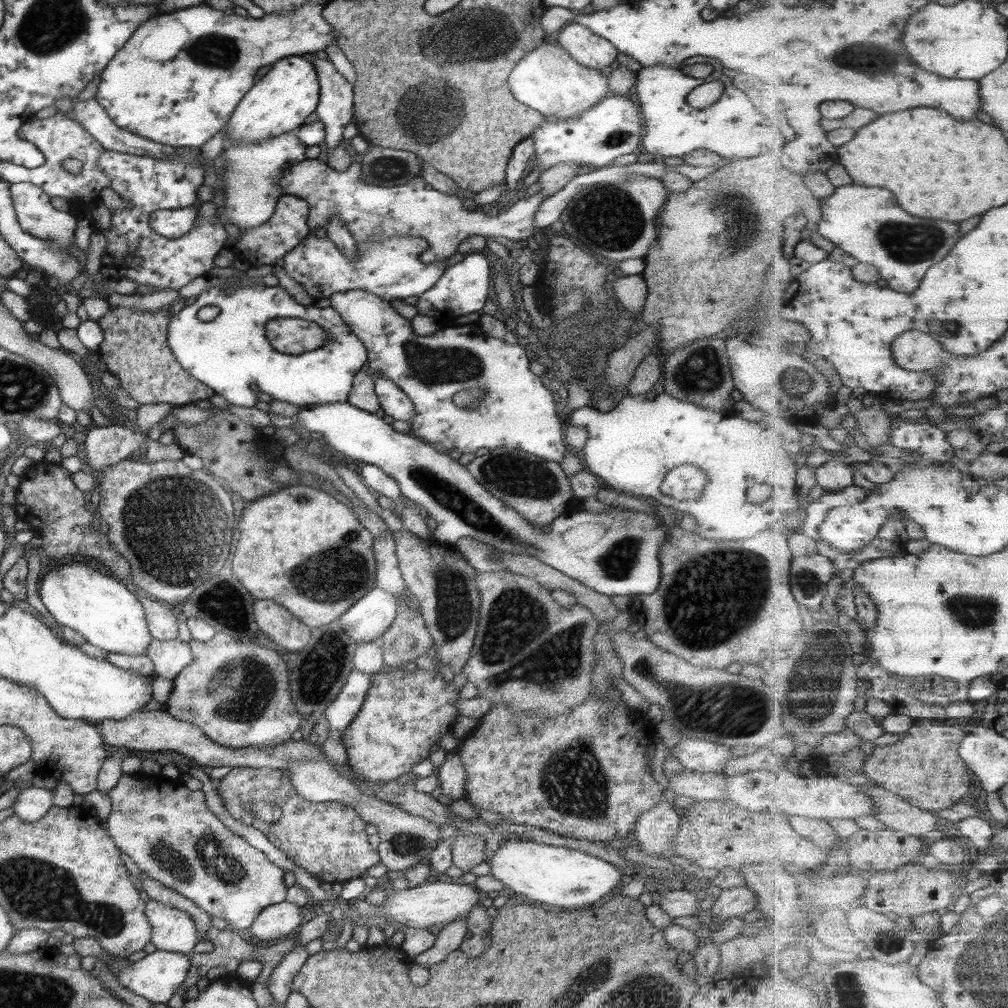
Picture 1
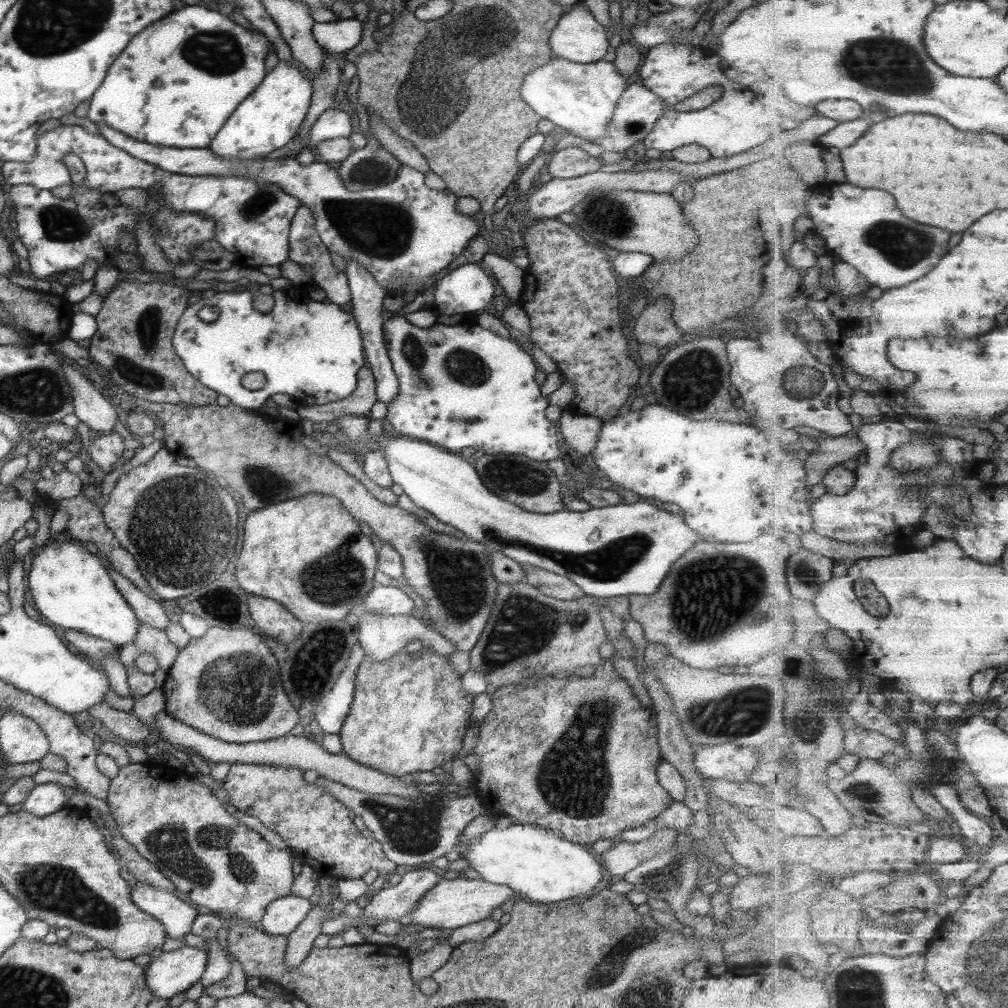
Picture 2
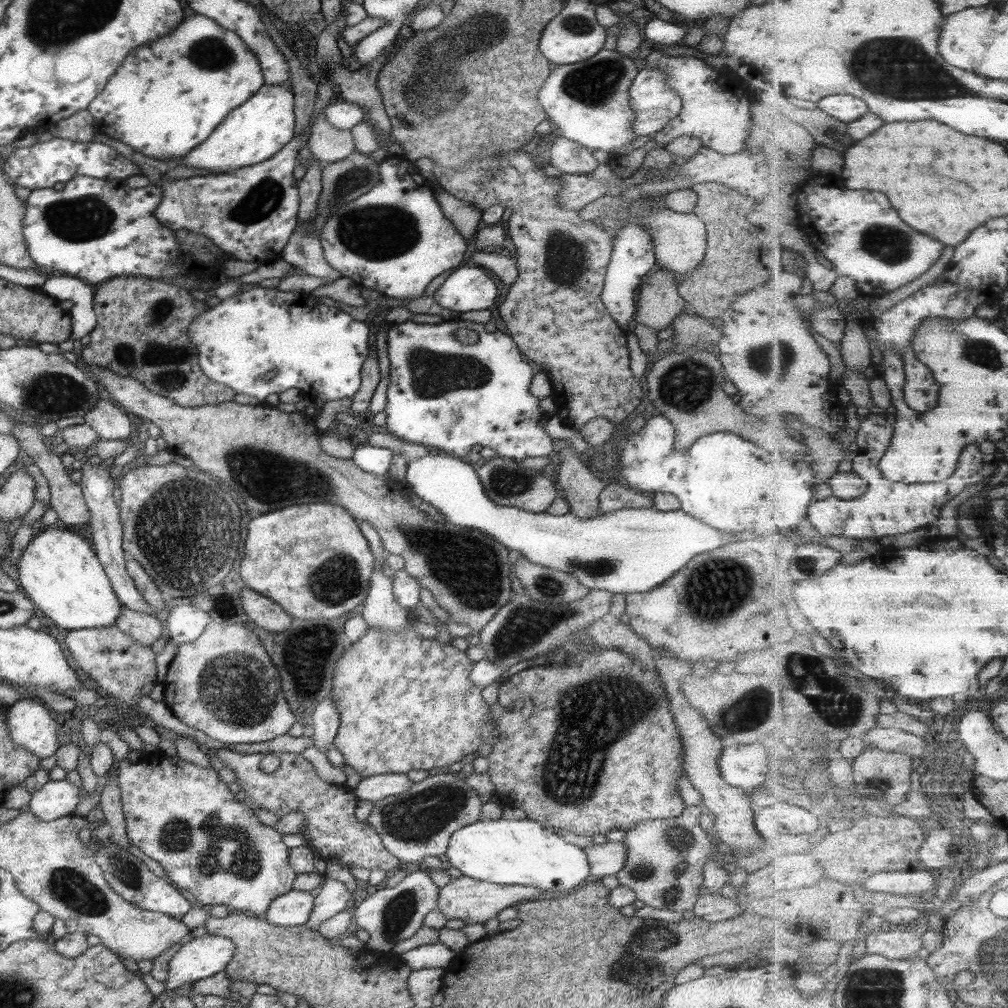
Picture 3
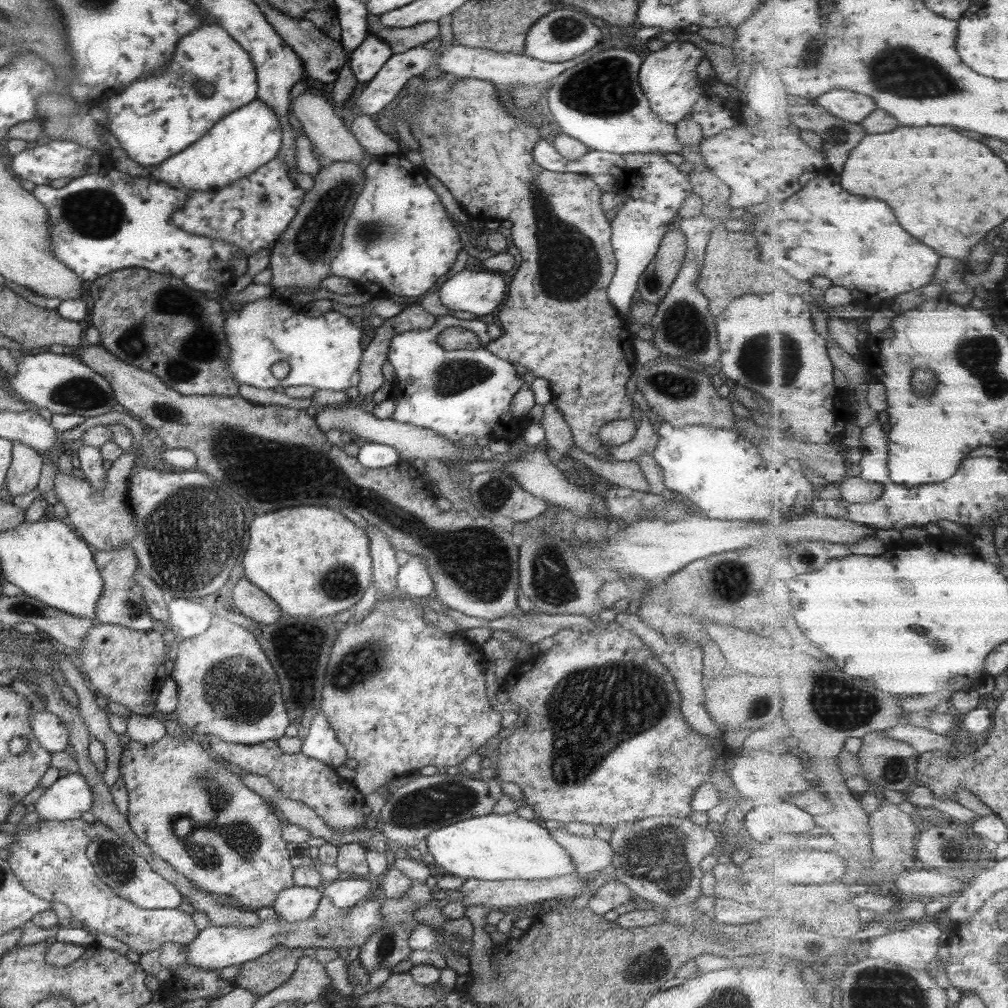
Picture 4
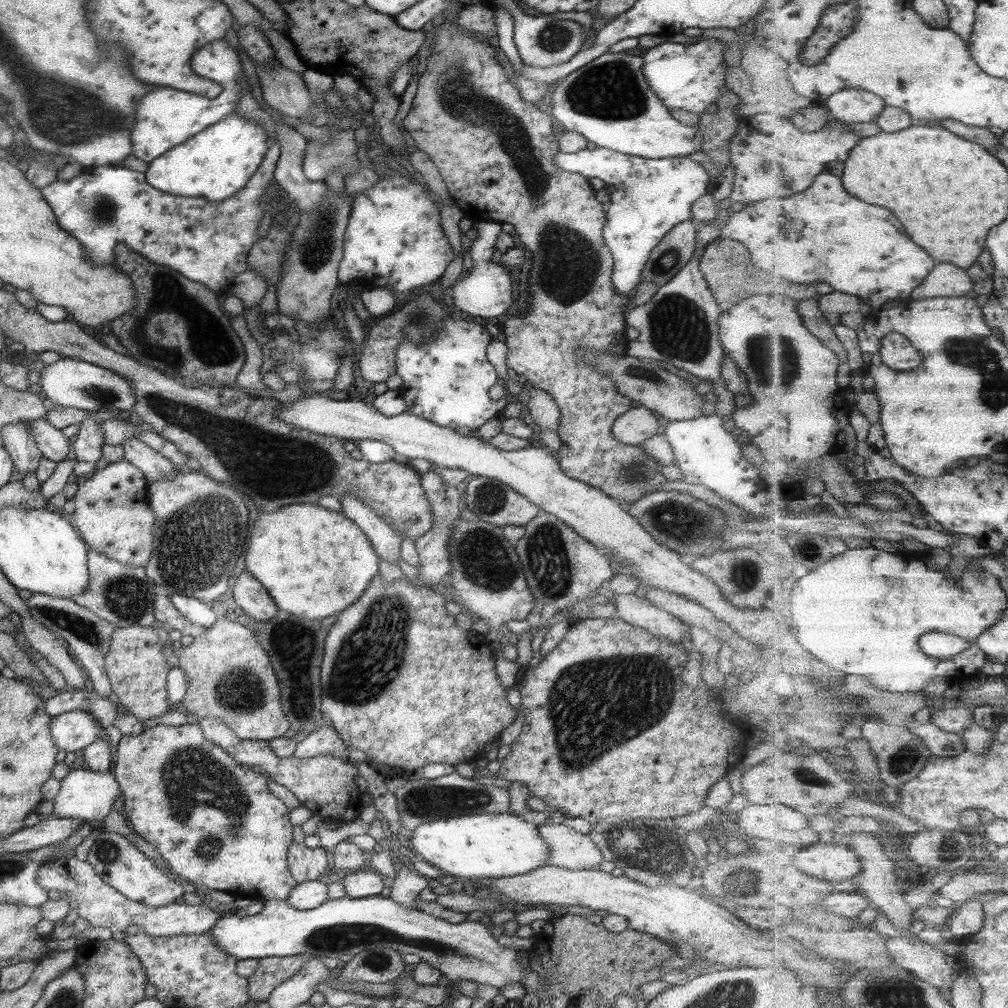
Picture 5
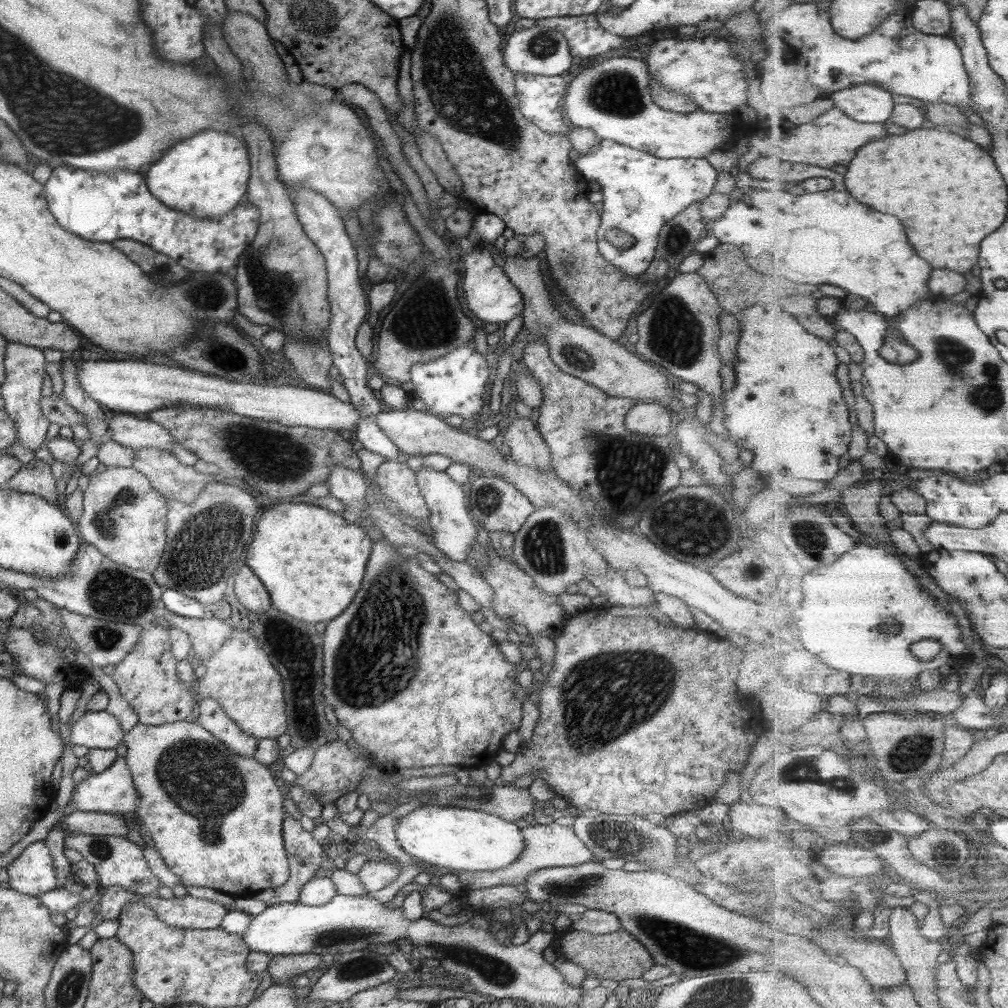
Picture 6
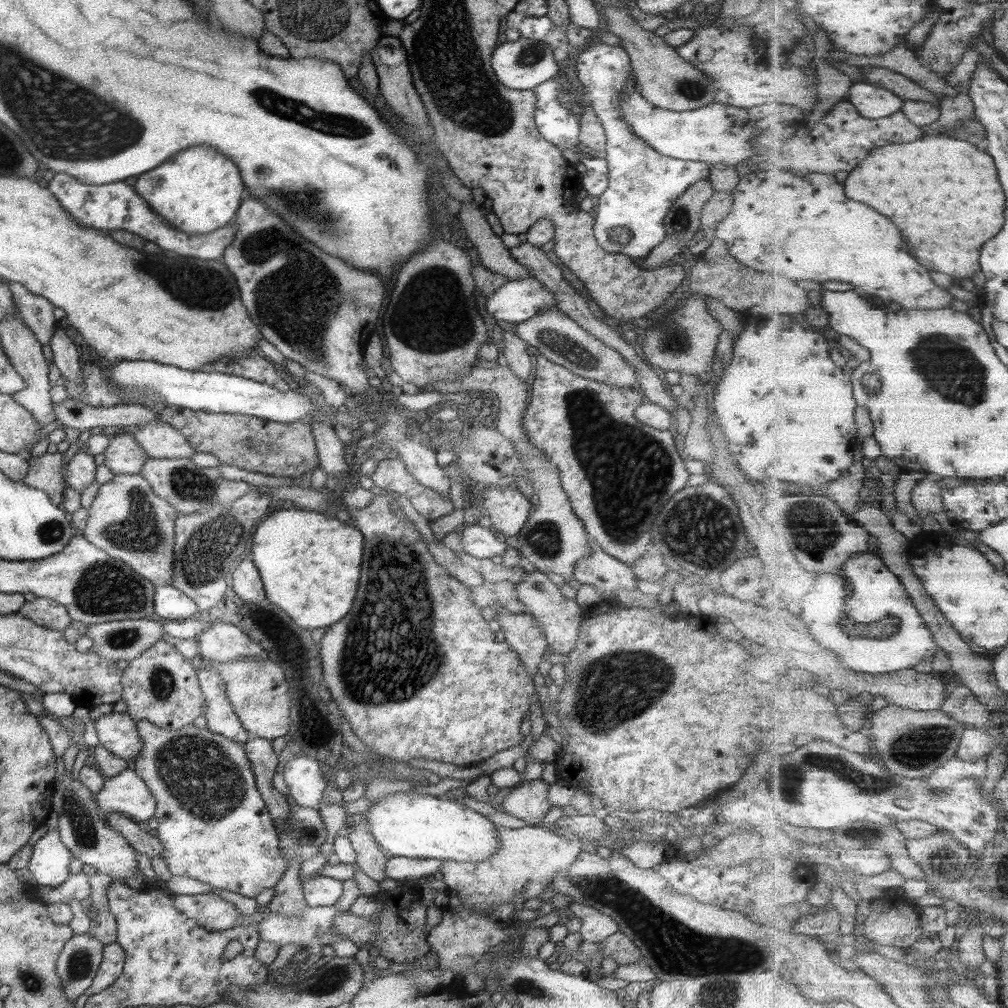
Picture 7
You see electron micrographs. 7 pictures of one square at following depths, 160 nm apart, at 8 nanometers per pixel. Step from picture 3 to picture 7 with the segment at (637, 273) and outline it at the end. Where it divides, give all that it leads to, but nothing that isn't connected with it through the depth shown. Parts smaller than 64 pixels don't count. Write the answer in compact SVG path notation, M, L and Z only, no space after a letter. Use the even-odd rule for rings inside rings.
M593 42L585 45L576 55L576 78L579 80L578 86L582 89L582 99L584 104L588 104L590 109L597 115L598 121L604 128L606 143L602 153L608 168L608 185L598 196L597 215L592 226L597 244L608 253L617 252L631 258L641 258L666 237L663 226L663 217L673 201L690 185L700 180L708 180L709 165L705 162L681 161L673 158L661 156L655 152L646 142L643 142L630 126L620 117L618 106L622 96L620 92L626 88L626 80L632 76L630 58L620 45L606 45L605 43ZM611 228L629 228L631 238L627 244L615 244L609 242L609 230Z

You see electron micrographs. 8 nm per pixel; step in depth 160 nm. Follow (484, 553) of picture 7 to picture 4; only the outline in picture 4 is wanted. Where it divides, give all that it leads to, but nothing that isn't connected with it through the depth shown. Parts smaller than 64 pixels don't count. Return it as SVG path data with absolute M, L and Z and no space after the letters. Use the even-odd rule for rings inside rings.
M421 555L410 556L409 560L399 567L396 576L397 595L421 599L432 596L433 587L426 560Z

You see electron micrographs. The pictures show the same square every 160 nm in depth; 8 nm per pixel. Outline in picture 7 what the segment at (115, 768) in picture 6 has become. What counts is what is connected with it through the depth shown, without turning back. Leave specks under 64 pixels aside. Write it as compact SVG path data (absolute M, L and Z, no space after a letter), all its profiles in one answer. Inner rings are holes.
M128 768L105 778L94 799L101 812L115 810L135 822L149 820L156 809L155 799L146 784Z

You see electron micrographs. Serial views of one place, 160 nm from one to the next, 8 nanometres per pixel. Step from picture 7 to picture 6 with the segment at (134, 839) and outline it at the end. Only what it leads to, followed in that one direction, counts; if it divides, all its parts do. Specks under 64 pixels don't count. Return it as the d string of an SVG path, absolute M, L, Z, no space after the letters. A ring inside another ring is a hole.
M73 811L63 823L63 834L93 834L95 836L121 836L127 834L127 824L118 815Z

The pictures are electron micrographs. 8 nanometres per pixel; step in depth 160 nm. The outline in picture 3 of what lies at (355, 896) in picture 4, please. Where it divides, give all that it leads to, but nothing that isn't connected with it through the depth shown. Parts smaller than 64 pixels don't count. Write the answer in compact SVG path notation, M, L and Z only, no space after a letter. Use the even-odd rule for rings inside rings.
M326 877L322 881L323 886L314 898L309 921L303 924L311 930L316 930L317 924L321 921L329 920L331 916L344 911L348 905L352 905L352 893L341 882Z

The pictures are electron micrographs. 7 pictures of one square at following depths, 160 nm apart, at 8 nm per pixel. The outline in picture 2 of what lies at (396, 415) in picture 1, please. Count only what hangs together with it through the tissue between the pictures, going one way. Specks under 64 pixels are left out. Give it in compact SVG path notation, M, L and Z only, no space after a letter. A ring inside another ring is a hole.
M352 258L345 261L347 267L345 276L348 282L348 289L350 290L351 308L349 312L352 315L352 319L356 322L361 335L366 366L369 368L375 384L376 400L387 406L393 398L397 398L397 392L399 392L397 378L395 373L393 373L391 362L387 356L386 346L383 342L382 324L384 323L385 310L382 308L382 300L388 292L385 292L372 279L371 274L359 266Z

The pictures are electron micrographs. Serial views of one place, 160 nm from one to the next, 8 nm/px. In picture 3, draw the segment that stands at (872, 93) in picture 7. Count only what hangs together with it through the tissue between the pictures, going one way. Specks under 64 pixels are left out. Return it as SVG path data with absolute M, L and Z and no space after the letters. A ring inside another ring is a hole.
M833 94L833 96L822 98L815 107L846 123L861 119L870 111L870 107L862 98L851 96L851 94Z

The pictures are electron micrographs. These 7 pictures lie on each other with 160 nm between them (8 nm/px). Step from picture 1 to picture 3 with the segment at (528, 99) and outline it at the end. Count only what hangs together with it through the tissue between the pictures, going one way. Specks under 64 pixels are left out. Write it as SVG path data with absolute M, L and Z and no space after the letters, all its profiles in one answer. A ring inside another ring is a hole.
M601 49L585 60L552 66L538 92L538 101L546 112L546 118L557 125L563 138L576 142L590 151L603 150L609 154L610 150L614 150L616 153L622 146L627 147L636 137L632 129L634 112L630 109L628 93L636 74L637 68L629 58L617 54L615 50Z

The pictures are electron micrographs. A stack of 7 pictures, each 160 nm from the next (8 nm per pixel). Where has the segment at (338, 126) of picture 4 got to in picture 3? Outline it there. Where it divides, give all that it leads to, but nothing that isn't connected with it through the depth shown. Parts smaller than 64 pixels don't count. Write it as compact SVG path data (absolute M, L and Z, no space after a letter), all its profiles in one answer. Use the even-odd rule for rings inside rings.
M324 110L317 113L310 122L307 148L323 165L343 160L355 152L350 130L331 126Z

